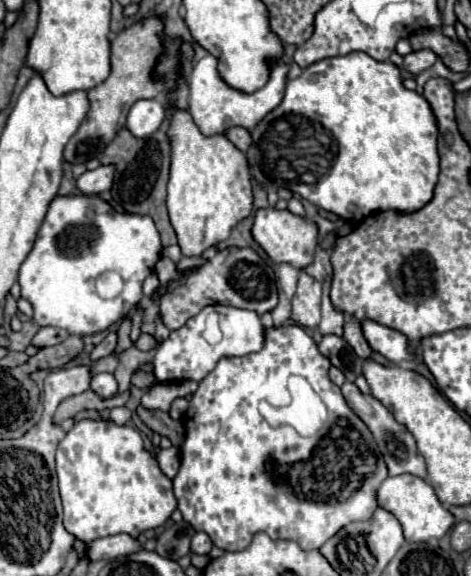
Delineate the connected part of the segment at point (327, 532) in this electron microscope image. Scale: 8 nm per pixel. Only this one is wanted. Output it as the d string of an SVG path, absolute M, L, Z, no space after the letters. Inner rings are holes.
M300 325L266 327L264 329L264 345L262 345L262 349L258 353L250 353L246 357L222 357L222 361L218 361L218 365L214 367L214 371L210 371L200 381L200 387L192 395L188 411L184 415L186 439L184 439L184 443L180 447L180 451L182 451L182 463L180 463L180 469L178 469L176 477L172 479L172 485L174 485L174 497L178 501L178 509L180 509L182 517L184 517L184 521L188 521L196 531L208 533L210 539L212 539L212 543L216 547L220 547L224 551L242 551L242 549L246 549L250 545L254 533L266 531L270 535L270 539L290 539L290 541L296 541L304 551L310 551L310 549L320 549L344 525L348 525L352 521L366 521L366 519L372 517L374 509L378 507L378 503L376 503L376 491L378 491L380 483L388 477L386 463L384 463L384 457L378 451L378 445L376 445L372 433L368 431L368 427L346 405L346 401L344 401L344 397L340 393L340 387L330 381L330 377L328 377L330 367L332 367L330 361L326 357L322 357L322 353L318 351L316 341Z

